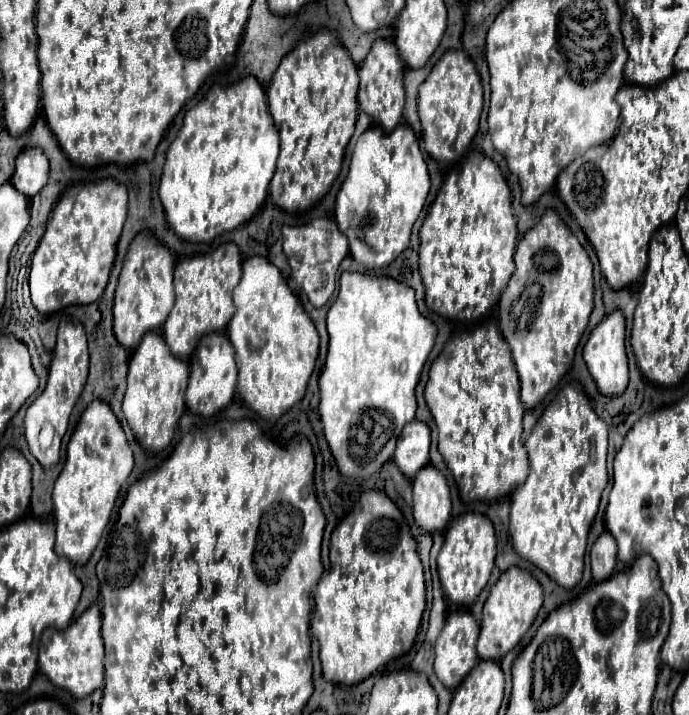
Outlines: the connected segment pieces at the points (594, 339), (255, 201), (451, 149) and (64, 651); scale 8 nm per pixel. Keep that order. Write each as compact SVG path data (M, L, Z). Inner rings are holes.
M616 309L616 311L608 313L594 327L594 331L590 333L590 337L584 345L584 351L582 351L588 371L604 395L620 395L628 385L628 357L626 357L626 349L624 349L624 333L626 333L624 315L620 309Z
M252 75L228 87L214 85L208 95L184 115L178 137L166 151L158 195L164 205L166 221L174 233L186 241L208 243L216 235L232 231L238 225L250 221L268 195L268 185L276 169L278 141L278 129L274 127L266 107L266 93Z
M446 51L418 93L422 141L428 155L442 163L458 161L470 147L482 113L482 83L476 65L462 51Z
M94 603L90 605L78 619L74 619L70 623L70 627L58 631L58 629L46 629L40 637L40 657L38 657L38 667L44 675L48 675L48 679L58 685L64 687L66 691L70 691L74 697L82 699L86 695L90 695L92 691L100 689L104 683L104 645L102 645L102 637L100 637L100 607Z

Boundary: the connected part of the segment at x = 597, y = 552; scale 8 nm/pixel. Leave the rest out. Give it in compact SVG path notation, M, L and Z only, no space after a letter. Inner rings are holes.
M604 531L594 541L592 551L590 551L590 565L592 565L594 581L604 581L614 573L614 569L616 569L616 543L608 531Z

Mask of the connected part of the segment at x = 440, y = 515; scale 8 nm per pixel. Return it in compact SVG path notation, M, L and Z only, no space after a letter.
M428 465L414 477L414 519L426 531L442 531L450 519L450 489L444 475Z

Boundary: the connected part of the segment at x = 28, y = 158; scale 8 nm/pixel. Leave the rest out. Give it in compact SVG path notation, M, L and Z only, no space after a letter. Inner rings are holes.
M38 147L22 151L16 159L16 171L12 175L12 185L26 197L34 197L48 181L48 159Z

